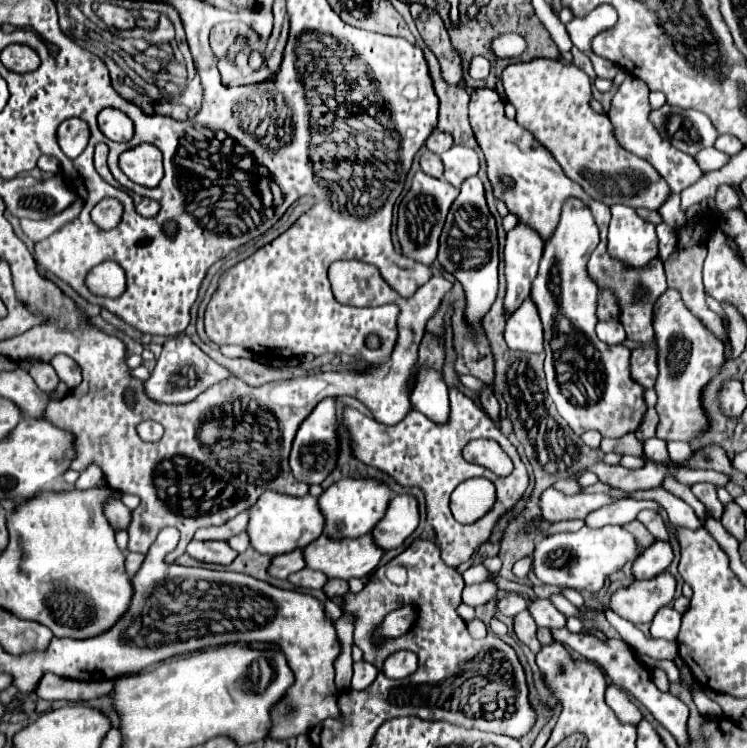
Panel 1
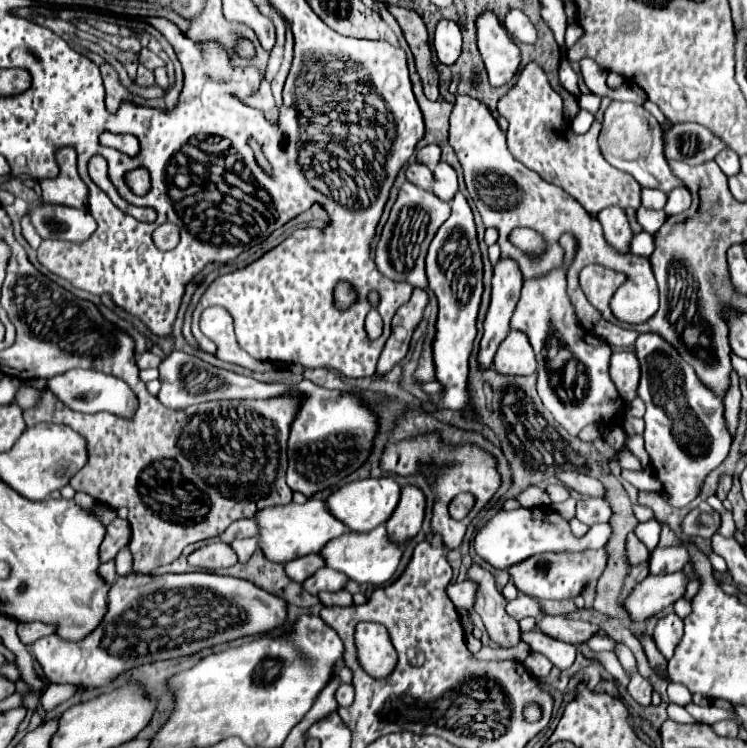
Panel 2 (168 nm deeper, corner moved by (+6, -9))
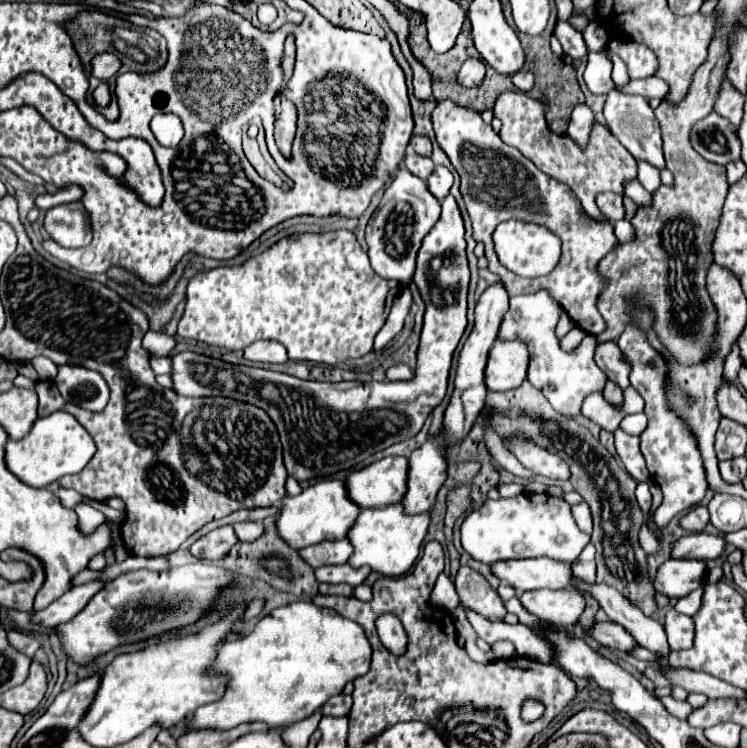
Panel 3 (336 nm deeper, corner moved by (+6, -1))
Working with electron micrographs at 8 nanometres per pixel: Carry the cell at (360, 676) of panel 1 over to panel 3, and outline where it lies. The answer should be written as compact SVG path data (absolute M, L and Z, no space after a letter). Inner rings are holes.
M340 693L336 697L330 697L326 701L326 705L322 705L320 713L322 715L334 715L334 717L346 717L350 713L350 705L352 705L352 697Z

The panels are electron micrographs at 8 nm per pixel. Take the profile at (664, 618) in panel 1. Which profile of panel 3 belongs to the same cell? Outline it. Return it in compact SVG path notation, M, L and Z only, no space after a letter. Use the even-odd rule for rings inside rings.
M670 609L666 613L666 633L672 651L690 649L690 645L694 645L694 619Z

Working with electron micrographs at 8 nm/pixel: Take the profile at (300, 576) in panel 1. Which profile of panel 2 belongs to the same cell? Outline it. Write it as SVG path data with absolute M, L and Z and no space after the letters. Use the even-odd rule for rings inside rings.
M318 569L318 573L314 573L314 577L308 577L302 587L304 591L312 593L312 595L318 595L320 591L338 591L338 589L344 589L346 585L346 575L342 573L336 573L334 569Z

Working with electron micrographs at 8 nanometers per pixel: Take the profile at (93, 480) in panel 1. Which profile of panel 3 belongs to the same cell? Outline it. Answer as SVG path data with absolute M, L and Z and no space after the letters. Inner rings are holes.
M86 503L76 505L74 511L76 511L76 515L78 515L78 527L82 529L84 535L90 535L98 525L102 525L102 523L106 521L106 517L104 517L100 511L96 511L94 507L90 507L90 505L86 505Z

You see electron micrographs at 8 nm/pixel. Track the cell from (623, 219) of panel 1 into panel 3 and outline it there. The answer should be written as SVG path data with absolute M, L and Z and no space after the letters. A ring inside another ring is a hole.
M600 193L596 197L596 205L612 223L618 219L624 219L624 205L622 205L620 193Z

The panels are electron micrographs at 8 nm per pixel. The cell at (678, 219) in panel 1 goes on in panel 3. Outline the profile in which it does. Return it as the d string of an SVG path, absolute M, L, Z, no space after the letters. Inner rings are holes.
M638 161L638 181L650 191L654 193L654 189L660 187L660 171L654 169L654 165L646 163L646 161Z

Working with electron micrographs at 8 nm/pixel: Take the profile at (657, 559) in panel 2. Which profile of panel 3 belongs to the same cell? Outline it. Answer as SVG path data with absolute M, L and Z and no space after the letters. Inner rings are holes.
M690 533L676 541L672 549L674 559L720 559L726 553L728 541L724 535L712 535L712 533Z

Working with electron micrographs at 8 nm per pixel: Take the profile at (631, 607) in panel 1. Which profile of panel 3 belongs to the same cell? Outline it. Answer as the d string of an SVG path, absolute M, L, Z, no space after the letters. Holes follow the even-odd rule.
M670 559L666 561L654 579L658 593L666 597L686 597L694 589L702 587L706 579L706 563L696 559Z

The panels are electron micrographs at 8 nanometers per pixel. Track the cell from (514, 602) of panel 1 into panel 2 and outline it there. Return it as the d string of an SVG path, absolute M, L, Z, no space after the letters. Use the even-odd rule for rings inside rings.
M518 595L514 601L510 601L506 605L506 613L514 619L522 619L522 617L540 617L542 611L540 611L540 605L534 597L528 597L528 595Z

